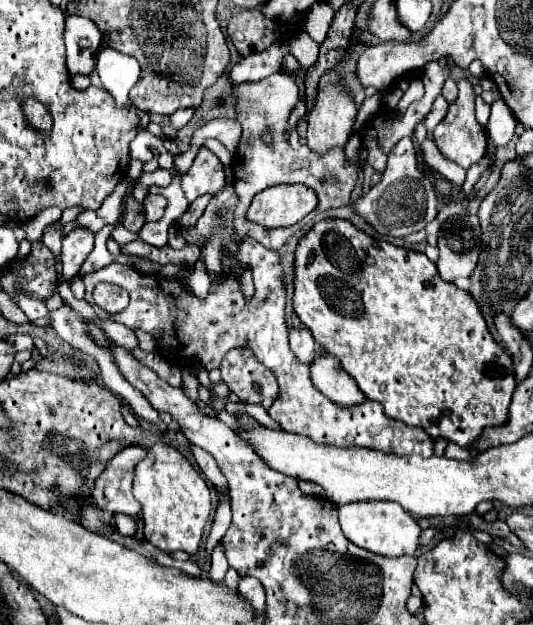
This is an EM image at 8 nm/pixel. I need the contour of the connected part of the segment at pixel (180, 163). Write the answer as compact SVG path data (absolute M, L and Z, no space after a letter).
M191 141L191 149L189 149L187 153L181 153L181 155L175 157L175 167L177 167L181 173L185 173L187 167L191 167L191 163L193 163L193 141Z

